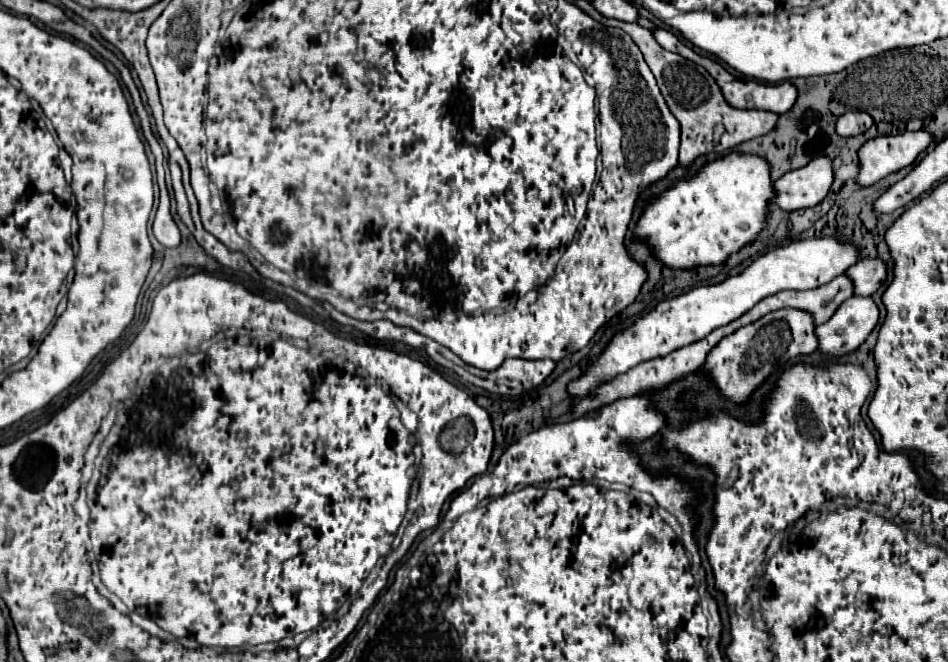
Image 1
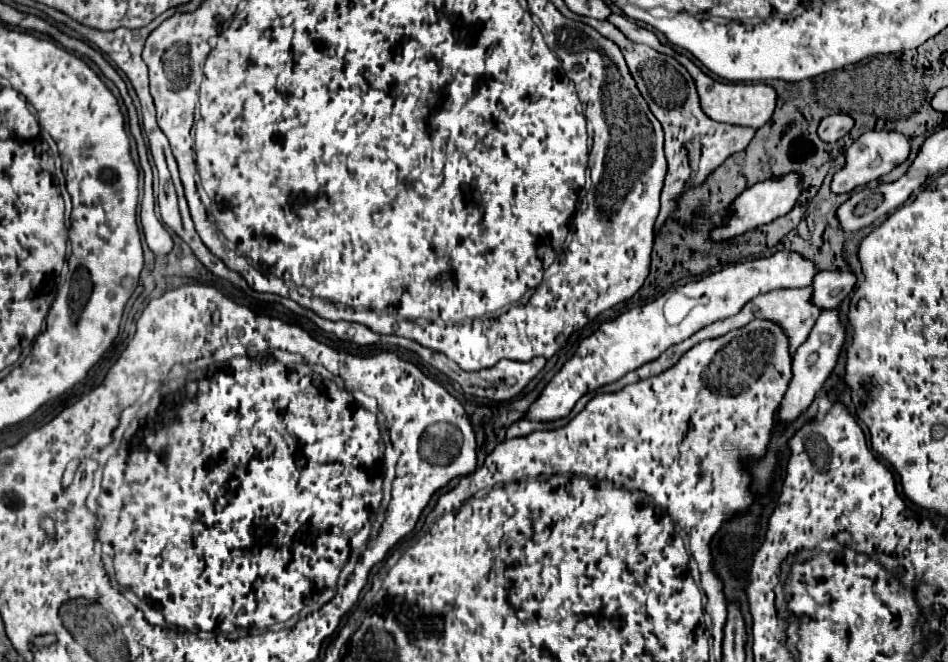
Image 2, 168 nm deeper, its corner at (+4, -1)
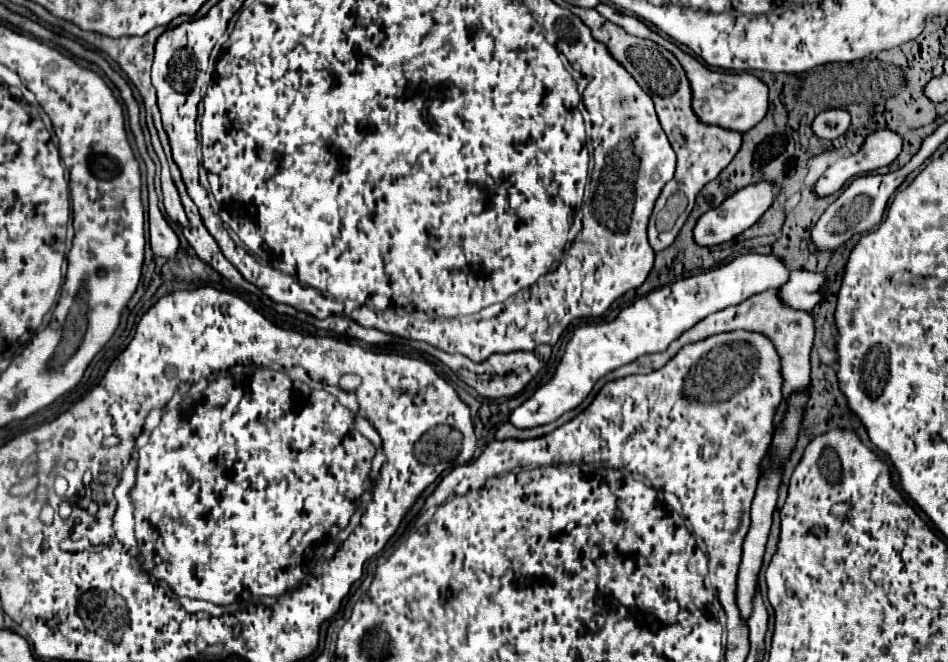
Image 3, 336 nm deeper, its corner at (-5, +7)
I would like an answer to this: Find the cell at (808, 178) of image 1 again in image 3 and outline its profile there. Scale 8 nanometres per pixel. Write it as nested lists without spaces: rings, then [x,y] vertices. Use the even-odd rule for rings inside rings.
[[[755,183],[751,187],[743,187],[739,189],[735,195],[731,195],[727,201],[723,201],[719,207],[703,213],[695,225],[695,241],[699,245],[705,245],[705,247],[713,247],[713,245],[719,245],[719,243],[725,243],[737,235],[741,235],[745,229],[749,229],[751,225],[755,225],[761,215],[773,205],[775,201],[775,187],[771,187],[771,183]]]

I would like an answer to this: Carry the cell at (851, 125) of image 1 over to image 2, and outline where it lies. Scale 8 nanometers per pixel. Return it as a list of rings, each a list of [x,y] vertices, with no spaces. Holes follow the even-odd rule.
[[[844,113],[828,115],[818,125],[818,137],[826,143],[834,143],[834,141],[842,139],[852,129],[852,125],[854,125],[854,119]]]

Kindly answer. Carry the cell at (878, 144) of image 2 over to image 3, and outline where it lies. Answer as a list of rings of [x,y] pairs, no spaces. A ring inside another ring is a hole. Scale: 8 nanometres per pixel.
[[[879,129],[871,133],[855,155],[835,161],[817,181],[817,195],[825,197],[839,191],[849,179],[863,173],[873,173],[891,165],[903,151],[903,137],[891,129]]]

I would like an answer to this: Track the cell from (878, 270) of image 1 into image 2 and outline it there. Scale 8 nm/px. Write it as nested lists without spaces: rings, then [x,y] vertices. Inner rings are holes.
[[[822,271],[814,275],[812,281],[812,303],[820,309],[836,309],[838,303],[854,289],[854,285],[856,285],[854,273]]]

